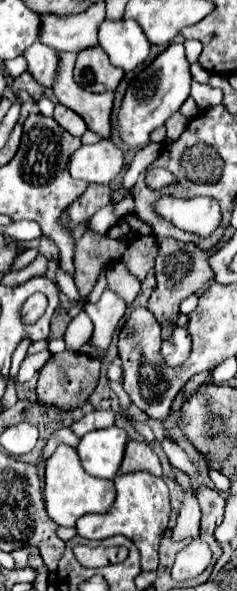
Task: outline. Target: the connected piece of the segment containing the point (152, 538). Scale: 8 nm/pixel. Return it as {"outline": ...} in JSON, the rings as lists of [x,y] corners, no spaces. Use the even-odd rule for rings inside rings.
{"outline":[[[133,472],[121,474],[115,478],[117,500],[107,514],[85,514],[77,520],[77,532],[89,540],[105,540],[115,534],[123,534],[135,542],[141,552],[141,568],[143,570],[157,570],[159,564],[159,542],[167,530],[169,516],[171,516],[171,502],[169,490],[163,478],[157,478],[149,472]]]}

